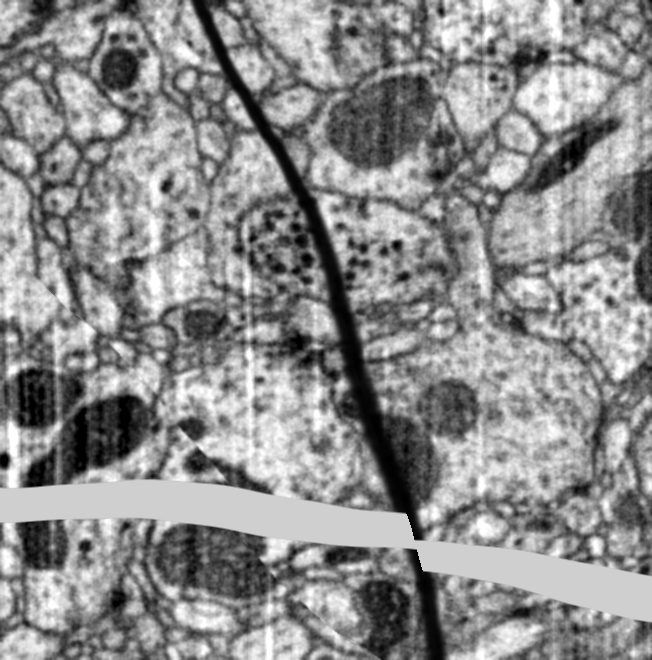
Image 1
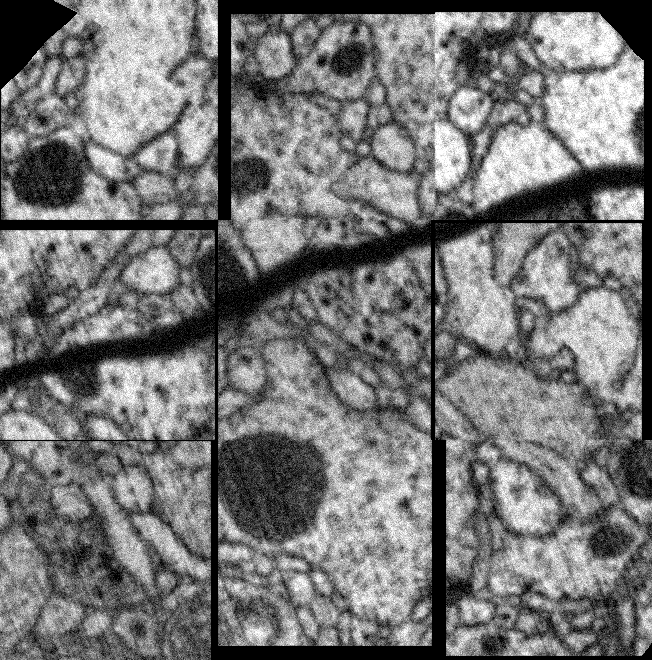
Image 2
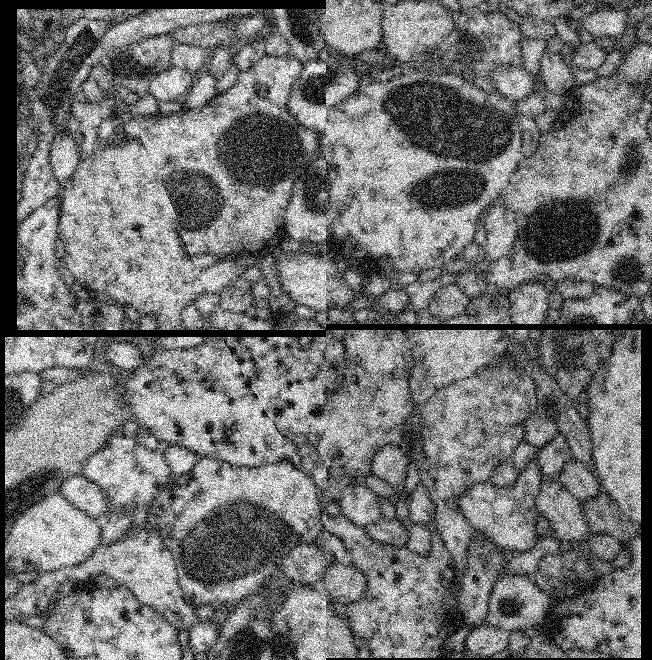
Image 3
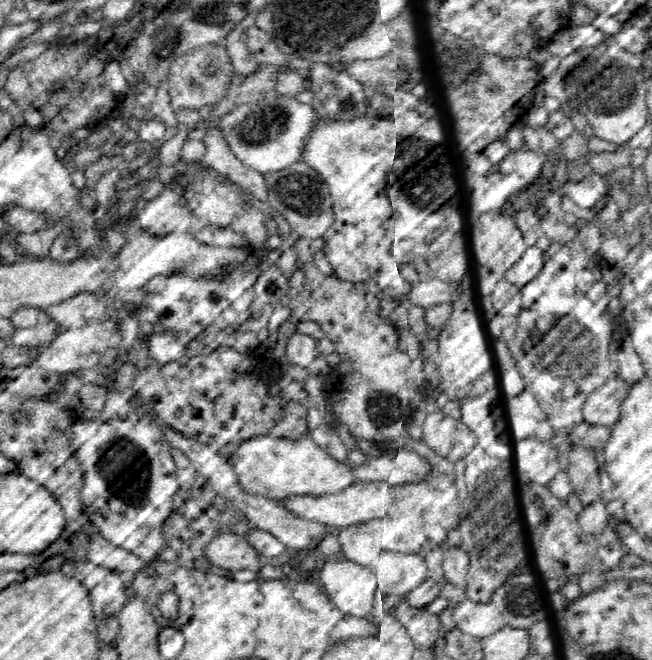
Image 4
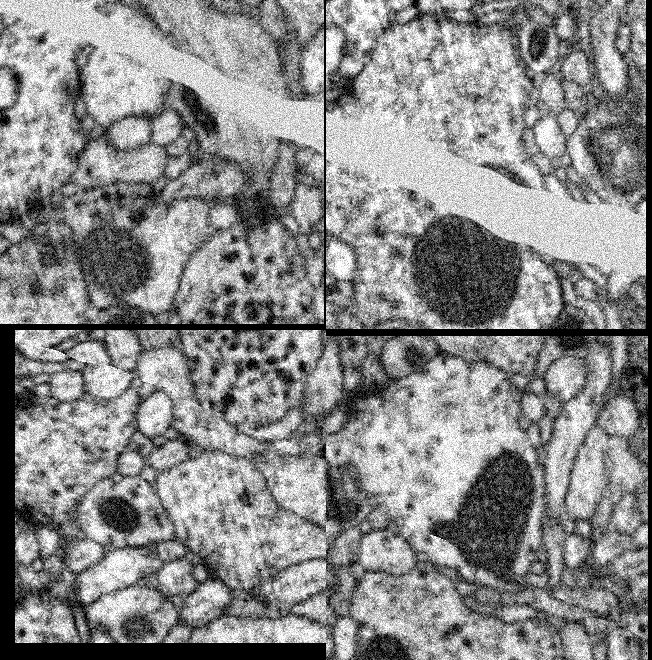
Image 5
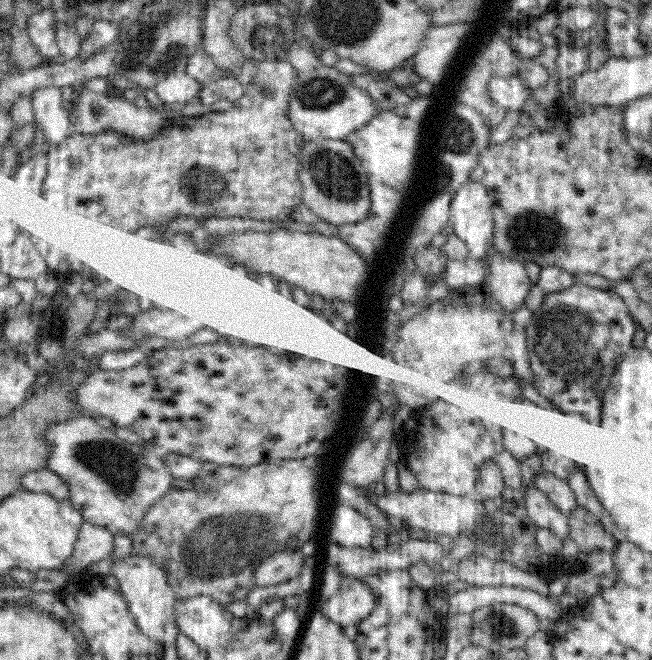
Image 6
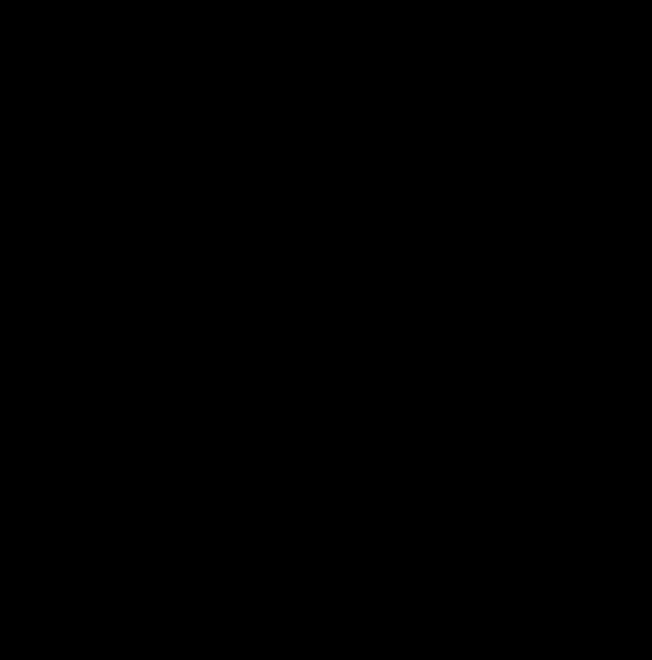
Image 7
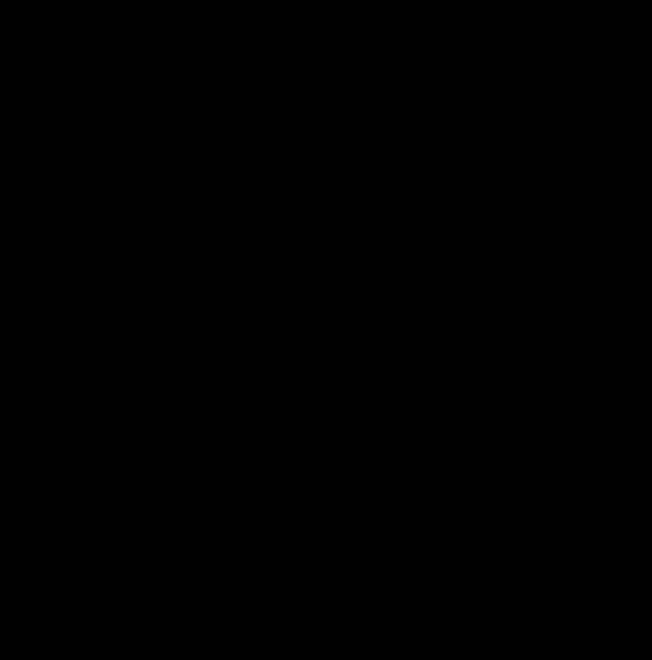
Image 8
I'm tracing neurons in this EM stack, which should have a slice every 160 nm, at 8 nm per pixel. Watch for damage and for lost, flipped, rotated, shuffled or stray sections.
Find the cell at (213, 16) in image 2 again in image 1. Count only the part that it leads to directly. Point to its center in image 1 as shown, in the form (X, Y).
(60, 201)

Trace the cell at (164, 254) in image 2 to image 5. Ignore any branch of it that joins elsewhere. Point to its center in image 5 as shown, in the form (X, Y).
(384, 550)

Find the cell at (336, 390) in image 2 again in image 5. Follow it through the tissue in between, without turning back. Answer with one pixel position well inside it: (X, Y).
(339, 261)

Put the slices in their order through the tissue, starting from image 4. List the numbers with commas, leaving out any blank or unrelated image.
4, 6, 3, 1, 5, 2

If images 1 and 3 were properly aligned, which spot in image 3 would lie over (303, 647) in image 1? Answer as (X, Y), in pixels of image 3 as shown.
(401, 20)

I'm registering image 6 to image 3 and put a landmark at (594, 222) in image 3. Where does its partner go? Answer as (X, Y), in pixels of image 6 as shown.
(584, 225)

